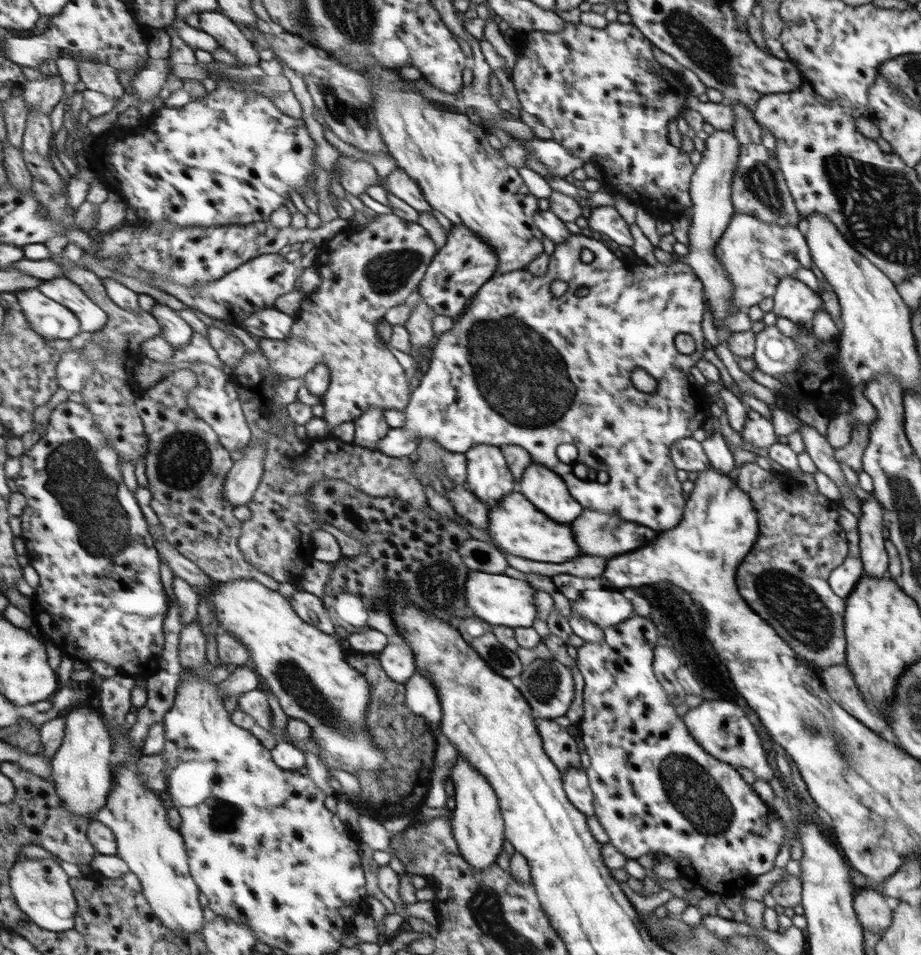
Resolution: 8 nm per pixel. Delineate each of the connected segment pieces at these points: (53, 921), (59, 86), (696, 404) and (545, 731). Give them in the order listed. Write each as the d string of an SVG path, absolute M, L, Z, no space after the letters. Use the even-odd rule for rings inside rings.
M21 858L15 860L10 873L10 885L14 890L18 907L31 921L50 932L66 932L75 929L75 916L79 906L71 888L70 876L61 864L51 858Z
M57 75L47 76L47 79L39 81L28 81L24 92L24 101L28 110L36 108L41 112L53 112L53 108L64 98L64 78Z
M571 235L569 239L560 242L559 244L555 244L554 251L551 253L548 258L548 265L546 273L543 276L533 276L531 273L526 270L515 270L513 272L505 272L505 273L497 273L493 278L482 286L482 289L474 296L473 302L466 308L463 312L461 318L456 322L456 325L449 331L447 331L447 336L439 336L439 344L437 344L437 356L433 356L430 358L430 367L420 384L410 395L410 404L404 410L407 418L407 425L403 426L403 428L399 429L391 429L389 433L379 441L378 447L375 447L373 451L381 452L381 454L387 454L387 456L391 456L391 458L411 458L415 452L418 450L419 439L434 439L442 444L443 448L447 448L447 450L451 450L451 452L459 452L465 455L467 452L471 451L471 448L477 446L477 444L491 444L495 447L506 447L506 446L521 446L523 451L529 454L531 458L531 462L535 462L535 464L541 464L541 466L545 466L545 468L550 469L551 472L557 473L562 479L565 481L566 488L570 492L570 496L574 498L575 501L578 502L579 505L582 506L583 509L593 509L597 512L607 512L607 514L616 514L617 516L621 516L623 520L631 520L631 522L635 522L635 524L643 524L645 528L655 528L655 532L659 531L667 531L669 528L673 528L678 526L678 523L681 522L681 512L683 512L683 498L681 498L681 484L677 482L677 478L675 478L675 468L673 468L674 464L671 460L669 460L670 449L669 446L673 446L675 442L678 442L680 439L693 437L700 438L703 433L703 428L707 428L707 420L711 420L711 395L707 394L707 388L704 388L704 384L699 384L699 380L695 380L695 364L699 362L699 360L703 360L703 350L705 350L705 346L703 344L707 344L707 336L703 336L703 330L701 330L701 320L703 320L703 316L705 316L705 310L708 309L707 297L706 297L706 289L703 288L703 283L699 282L697 278L695 278L696 273L693 271L691 266L683 263L679 260L673 261L669 265L664 265L661 263L657 263L654 267L651 267L651 264L646 264L644 262L640 262L639 260L631 261L629 257L626 257L623 254L620 254L619 251L616 251L616 248L612 246L610 243L604 243L604 240L594 239L593 237L584 237L583 235ZM583 248L587 248L593 254L593 259L590 263L583 263L579 259L579 251L583 250ZM553 280L561 280L561 282L565 282L567 284L566 290L560 296L554 296L549 289L549 285ZM579 287L585 287L589 290L585 295L581 297L577 297L573 292L577 290ZM677 334L689 334L694 342L694 350L690 355L682 355L679 353L675 346L673 345L673 338L677 336ZM633 368L643 368L649 376L652 376L657 382L656 392L641 392L636 388L631 386L632 382L630 381L630 372ZM560 444L571 444L577 450L577 458L573 463L563 464L563 460L559 460L559 445Z
M539 719L539 732L545 753L560 773L567 770L568 766L580 766L579 752L572 737L565 728L557 725L552 719Z

